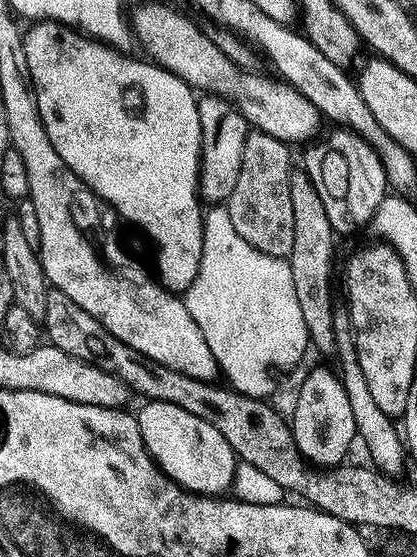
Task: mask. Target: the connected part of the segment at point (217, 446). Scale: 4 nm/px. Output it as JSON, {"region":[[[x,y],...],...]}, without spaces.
{"region":[[[150,401],[144,406],[137,414],[144,444],[170,481],[197,496],[221,496],[234,485],[239,460],[221,432],[177,405]]]}

